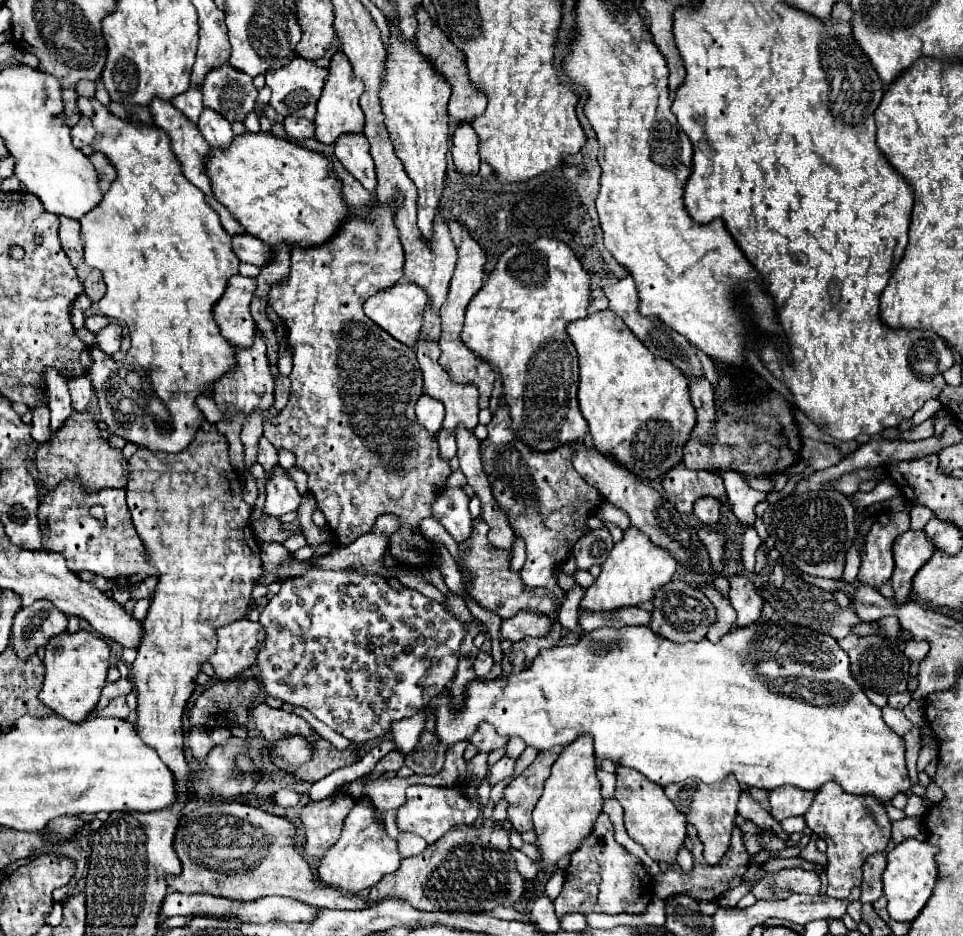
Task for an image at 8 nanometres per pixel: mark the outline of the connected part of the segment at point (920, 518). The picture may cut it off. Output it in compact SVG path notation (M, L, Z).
M912 506L910 510L910 518L912 518L912 524L910 524L910 530L918 532L918 530L924 530L926 522L932 518L932 510L926 508L926 506Z

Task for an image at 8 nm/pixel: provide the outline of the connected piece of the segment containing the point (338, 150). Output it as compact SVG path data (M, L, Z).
M342 134L338 142L334 142L334 156L342 162L342 166L362 182L366 190L376 188L374 160L370 158L370 144L364 134Z

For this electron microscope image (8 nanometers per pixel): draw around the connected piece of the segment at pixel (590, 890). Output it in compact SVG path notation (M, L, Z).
M602 812L594 824L592 834L586 842L570 856L570 866L566 868L566 880L560 896L554 900L556 916L562 918L570 912L590 914L644 914L650 898L654 896L654 882L642 862L630 854L622 844L614 840L614 824L606 812Z

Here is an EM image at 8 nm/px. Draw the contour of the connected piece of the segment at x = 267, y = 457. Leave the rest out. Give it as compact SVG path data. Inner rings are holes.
M260 436L260 440L258 440L258 462L266 468L266 476L268 476L268 470L272 470L278 464L278 452L266 440L266 436Z

